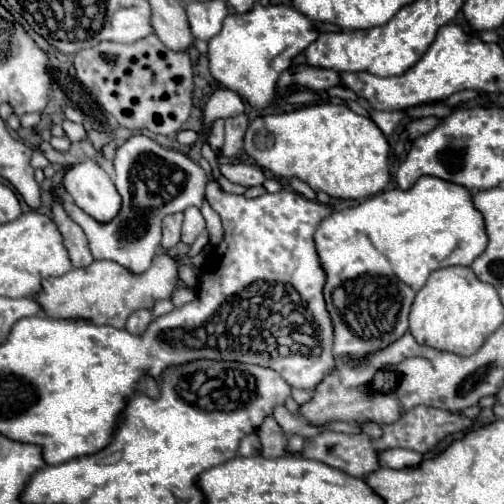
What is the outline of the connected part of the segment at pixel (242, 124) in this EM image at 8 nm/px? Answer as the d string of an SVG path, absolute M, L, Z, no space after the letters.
M244 113L226 119L226 143L220 149L220 157L234 157L242 149L242 137L246 127L248 127L248 117Z

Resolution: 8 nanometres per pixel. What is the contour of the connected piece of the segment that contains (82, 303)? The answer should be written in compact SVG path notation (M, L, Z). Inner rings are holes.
M158 253L146 273L132 275L114 261L94 261L84 269L72 269L62 277L42 281L40 293L32 299L42 307L46 317L52 319L86 319L96 325L112 325L124 329L126 319L138 309L152 309L158 299L168 299L176 287L178 263L168 253Z

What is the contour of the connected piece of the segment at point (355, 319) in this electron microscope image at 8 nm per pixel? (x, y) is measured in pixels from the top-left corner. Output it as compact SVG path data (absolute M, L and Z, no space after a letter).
M420 177L412 189L388 189L356 207L334 211L328 215L314 233L314 245L320 265L326 273L324 301L334 325L334 355L366 357L376 349L384 349L392 341L400 339L408 331L408 311L418 289L424 287L430 271L470 265L488 245L482 215L474 209L470 191L442 181L438 177Z

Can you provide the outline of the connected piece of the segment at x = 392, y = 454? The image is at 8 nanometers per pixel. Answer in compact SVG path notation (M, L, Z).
M386 449L378 453L378 461L384 467L392 467L392 469L402 469L402 467L416 467L422 461L422 455L416 451L408 451L408 449Z

